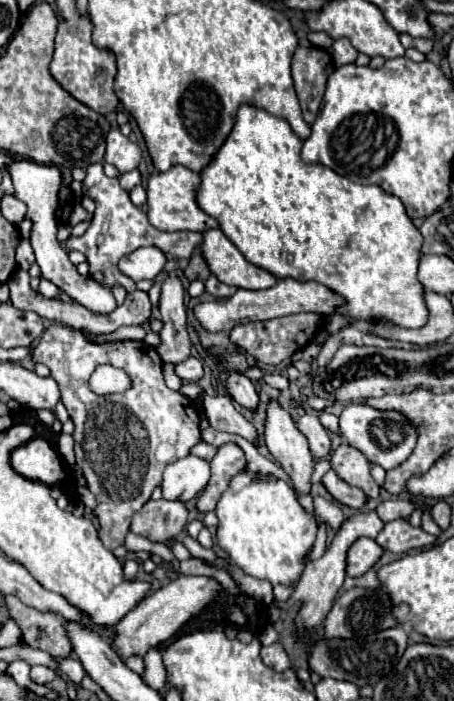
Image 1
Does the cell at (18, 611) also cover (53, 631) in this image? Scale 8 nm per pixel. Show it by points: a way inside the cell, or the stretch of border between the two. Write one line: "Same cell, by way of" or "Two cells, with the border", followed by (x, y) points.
Same cell, by way of (51, 624)

